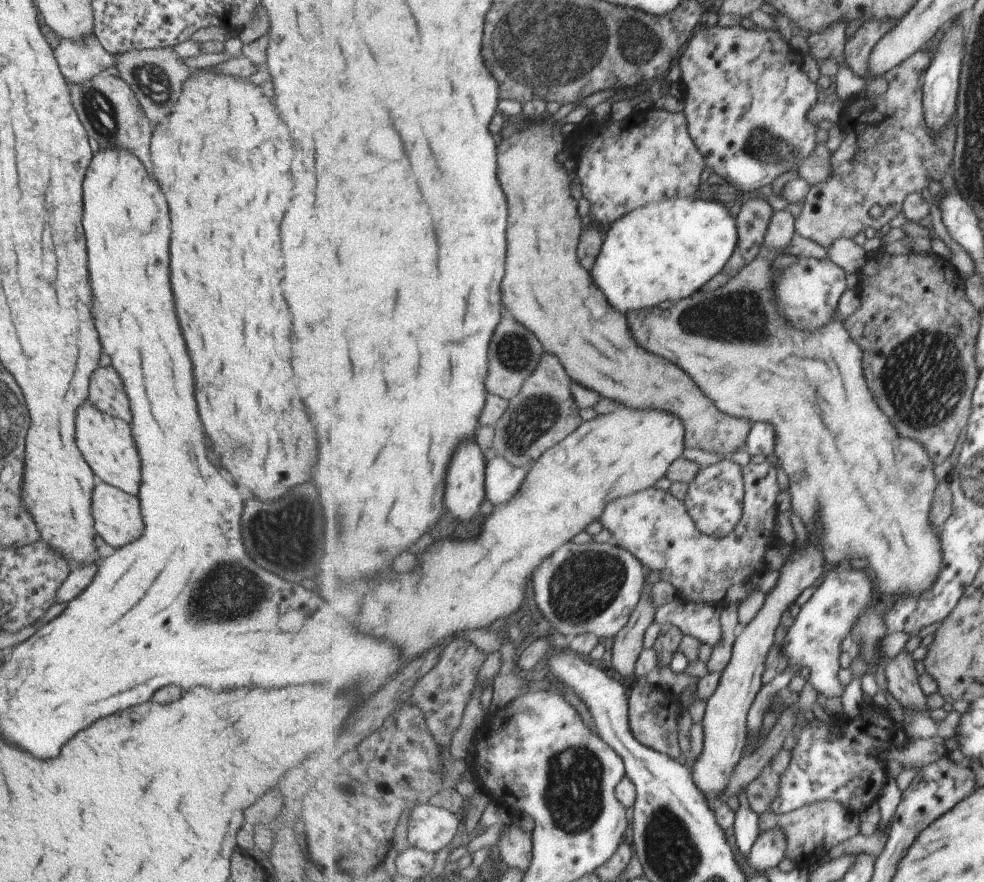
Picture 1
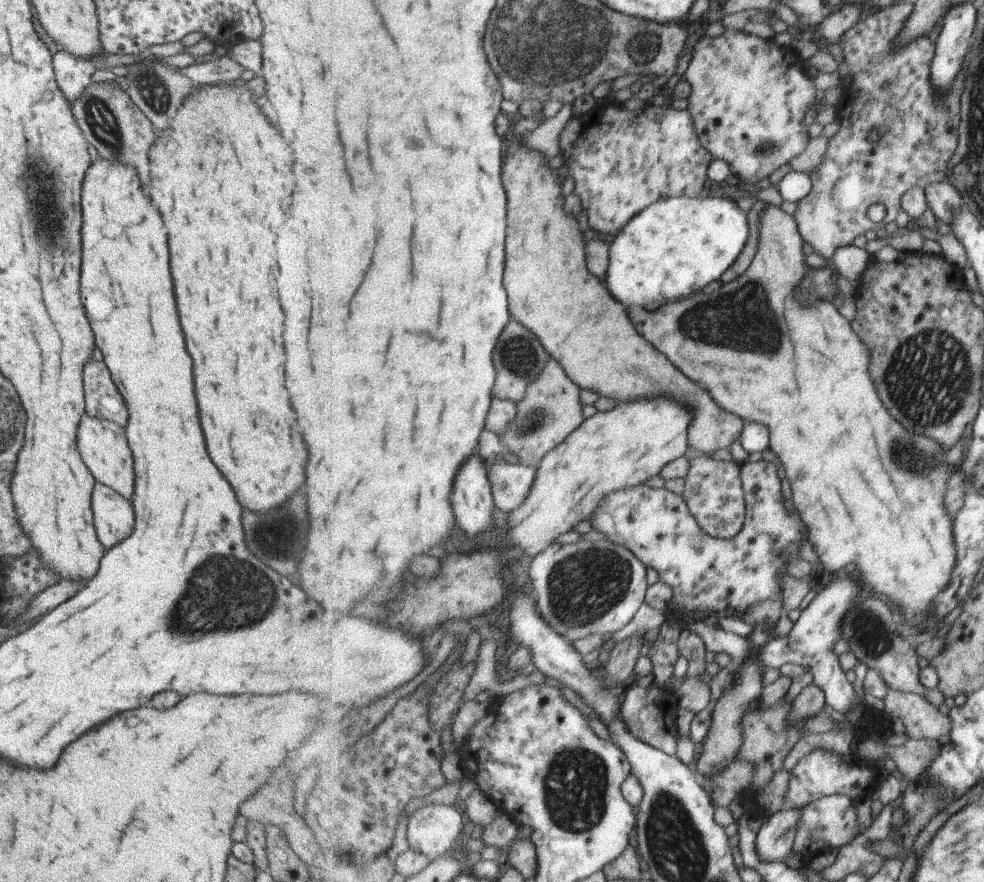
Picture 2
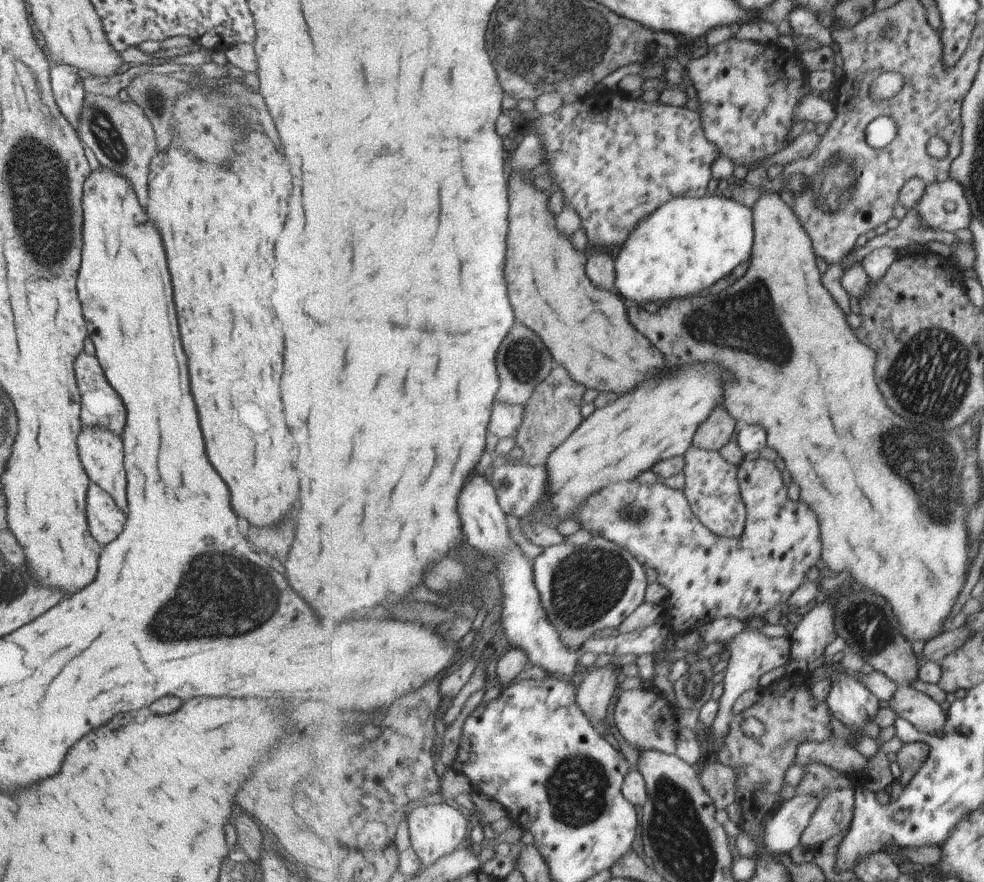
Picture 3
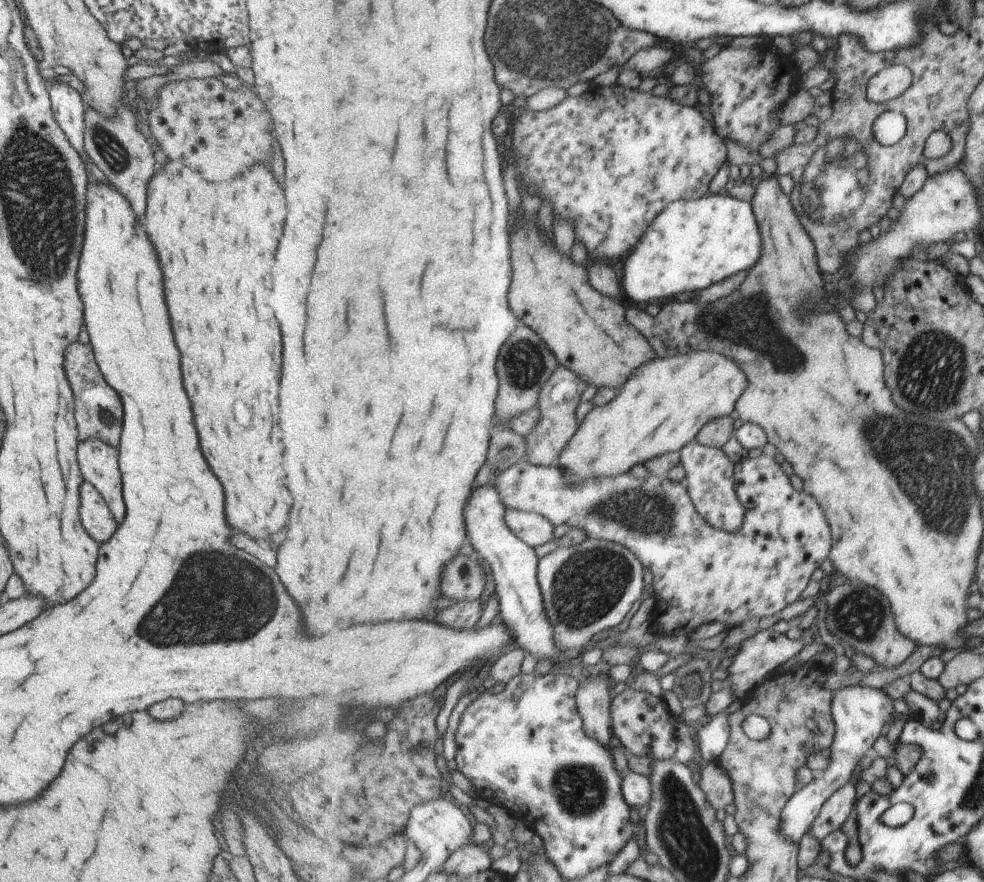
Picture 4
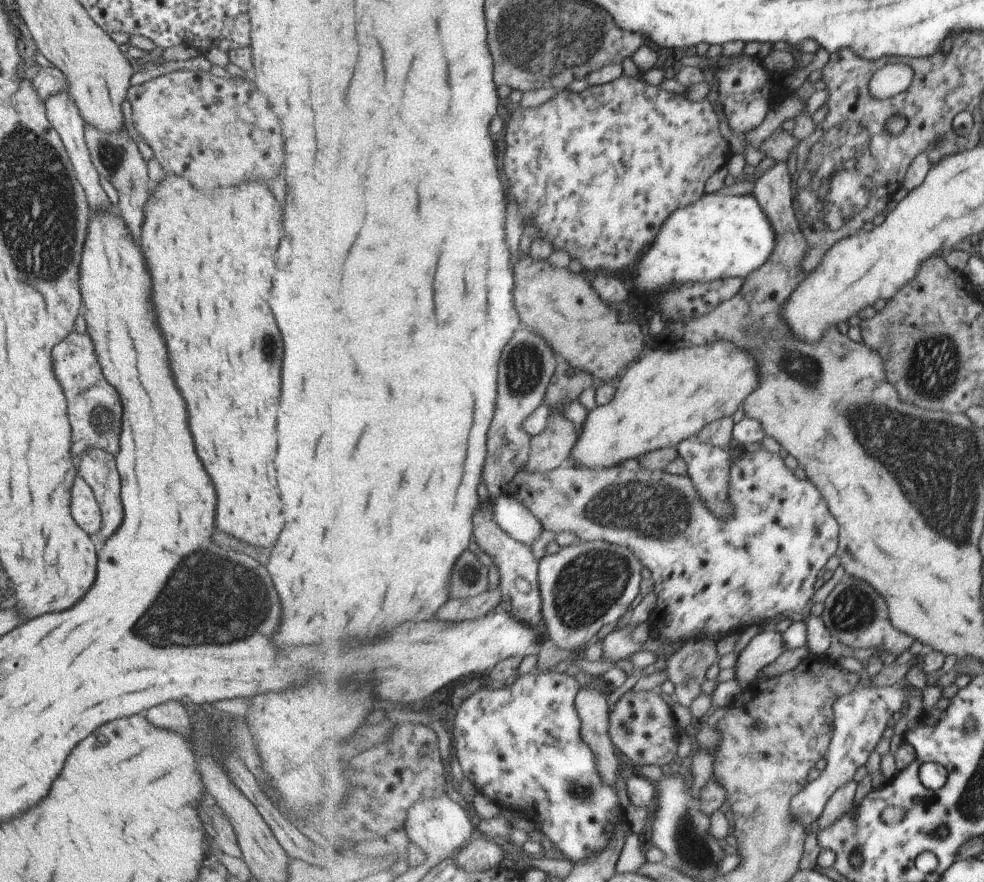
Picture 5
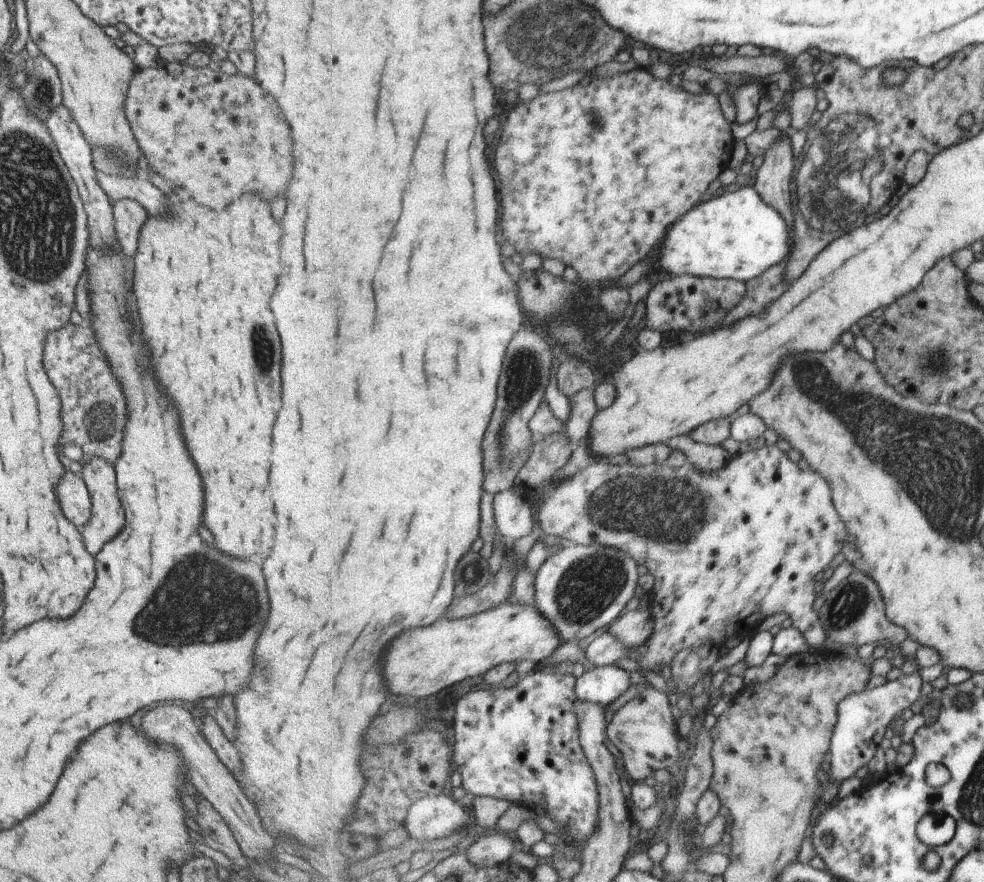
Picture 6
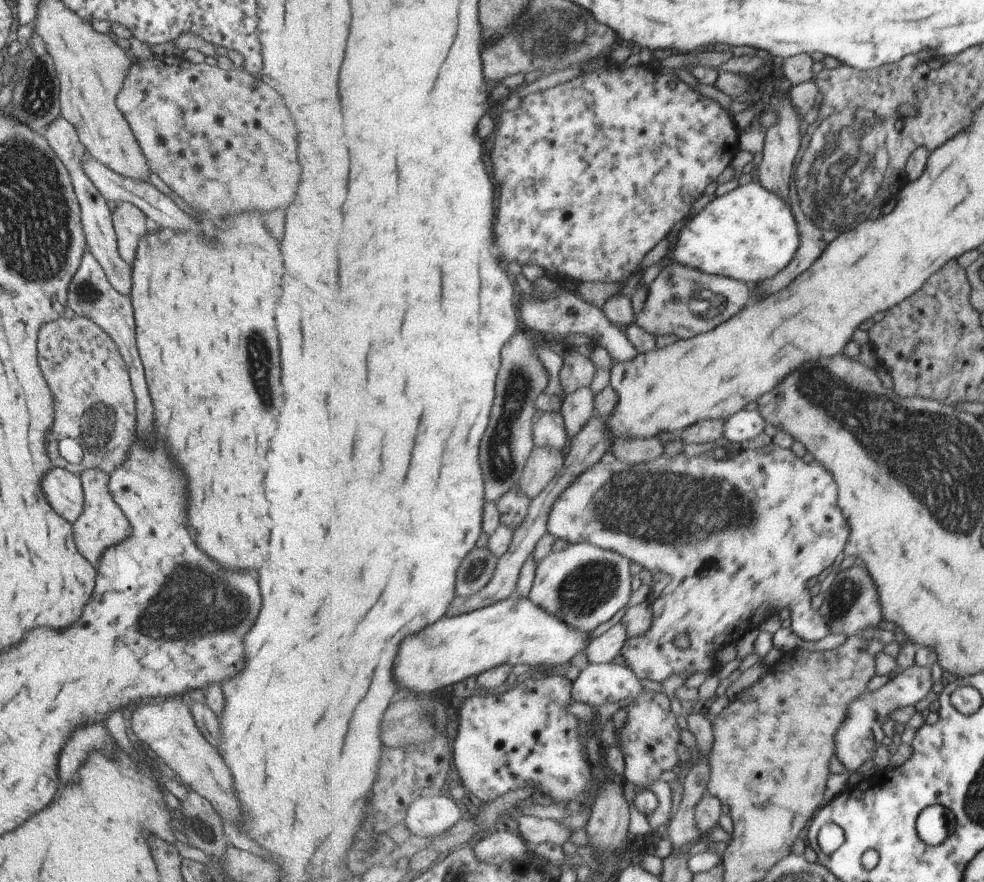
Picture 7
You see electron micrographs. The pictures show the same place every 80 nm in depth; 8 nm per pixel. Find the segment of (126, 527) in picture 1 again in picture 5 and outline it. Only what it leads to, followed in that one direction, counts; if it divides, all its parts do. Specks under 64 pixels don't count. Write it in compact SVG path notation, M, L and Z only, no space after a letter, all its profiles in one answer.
M76 476L70 490L70 511L72 519L77 526L93 536L100 529L100 508L95 500L92 490L85 484L85 481Z

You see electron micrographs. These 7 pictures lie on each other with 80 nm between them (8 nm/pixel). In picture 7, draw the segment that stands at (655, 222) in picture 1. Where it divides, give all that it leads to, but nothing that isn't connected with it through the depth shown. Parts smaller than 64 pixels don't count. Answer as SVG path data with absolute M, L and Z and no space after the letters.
M761 181L750 182L712 200L689 219L678 232L676 245L669 253L669 257L673 262L685 267L711 275L723 275L755 286L781 272L781 268L785 268L797 256L799 242L801 240L799 240L797 222L789 203L777 193L765 188Z

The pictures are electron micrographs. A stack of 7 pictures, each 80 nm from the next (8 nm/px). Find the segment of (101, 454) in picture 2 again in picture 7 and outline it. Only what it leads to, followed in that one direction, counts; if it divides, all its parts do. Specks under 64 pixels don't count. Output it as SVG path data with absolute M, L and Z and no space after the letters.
M91 468L78 474L78 477L83 494L84 510L77 520L71 523L71 529L79 554L85 560L89 560L89 564L96 566L103 551L122 543L130 536L130 525L117 504L111 500L111 494L107 492L107 473L97 470L97 468Z

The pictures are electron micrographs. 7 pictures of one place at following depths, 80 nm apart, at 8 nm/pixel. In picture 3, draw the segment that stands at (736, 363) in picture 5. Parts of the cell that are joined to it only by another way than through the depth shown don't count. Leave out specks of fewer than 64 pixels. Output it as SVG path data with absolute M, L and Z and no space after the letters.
M703 364L703 366L689 366L685 370L667 372L663 378L651 380L651 384L641 384L637 390L633 390L627 396L619 396L617 400L608 407L596 409L589 415L583 424L561 447L549 458L545 468L550 474L550 499L537 507L531 514L520 518L520 523L528 518L535 525L544 525L567 522L569 518L576 516L587 504L590 496L593 496L609 485L621 481L634 481L639 474L653 470L656 464L670 458L685 456L686 452L693 446L693 440L698 428L710 418L715 406L723 404L723 382L729 376L727 370Z

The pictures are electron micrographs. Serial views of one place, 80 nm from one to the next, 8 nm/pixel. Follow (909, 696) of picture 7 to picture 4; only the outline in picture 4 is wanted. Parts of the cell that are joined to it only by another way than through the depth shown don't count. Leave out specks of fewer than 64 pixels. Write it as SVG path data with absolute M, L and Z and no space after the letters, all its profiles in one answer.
M867 686L843 687L834 692L832 713L836 722L836 737L832 744L832 761L824 771L820 772L819 777L805 788L797 790L787 802L780 820L783 823L780 833L785 839L799 843L808 834L823 805L851 780L853 770L861 762L861 758L872 754L873 744L879 738L885 722L895 716L891 700L885 692Z

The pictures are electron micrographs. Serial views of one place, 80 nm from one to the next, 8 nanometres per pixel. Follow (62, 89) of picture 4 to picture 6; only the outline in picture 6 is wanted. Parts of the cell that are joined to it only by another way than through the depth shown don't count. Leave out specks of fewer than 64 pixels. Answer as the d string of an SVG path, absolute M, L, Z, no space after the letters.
M59 104L51 109L44 120L44 125L49 131L50 137L54 140L56 149L63 159L65 166L70 172L71 178L76 184L78 195L82 200L82 205L86 214L86 227L88 230L88 243L91 247L104 247L105 245L114 245L117 243L114 236L114 220L112 218L111 204L108 202L108 196L103 192L96 180L96 172L92 167L92 158L90 155L90 146L84 139L81 129L77 123L70 117L68 108Z

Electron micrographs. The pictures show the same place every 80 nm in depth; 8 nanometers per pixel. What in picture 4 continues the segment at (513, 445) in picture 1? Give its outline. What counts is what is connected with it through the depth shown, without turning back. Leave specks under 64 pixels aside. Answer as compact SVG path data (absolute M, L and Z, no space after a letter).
M561 365L543 386L537 404L537 408L540 410L540 419L534 429L525 436L528 444L525 457L531 464L558 466L559 455L562 454L580 427L579 420L577 420L577 406L583 404L583 393L590 386L587 380L581 379L572 370L563 368Z

